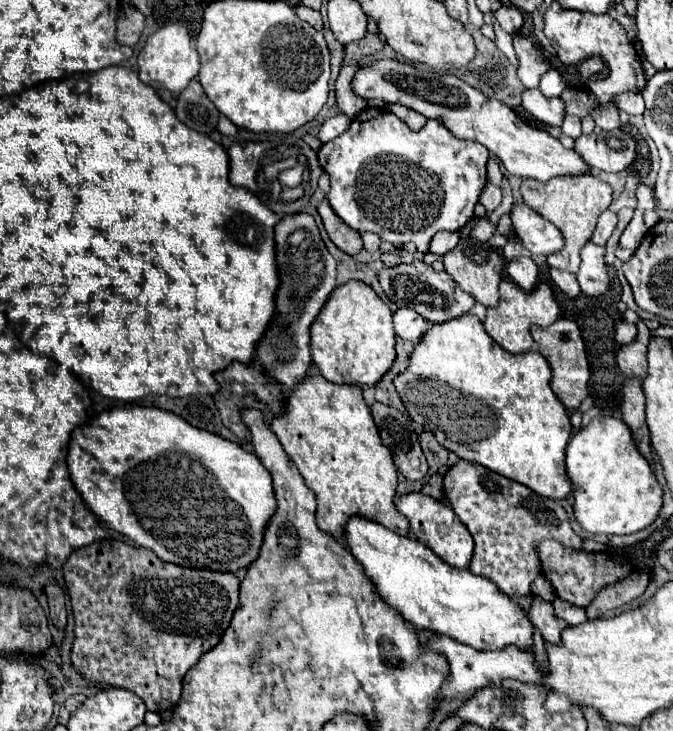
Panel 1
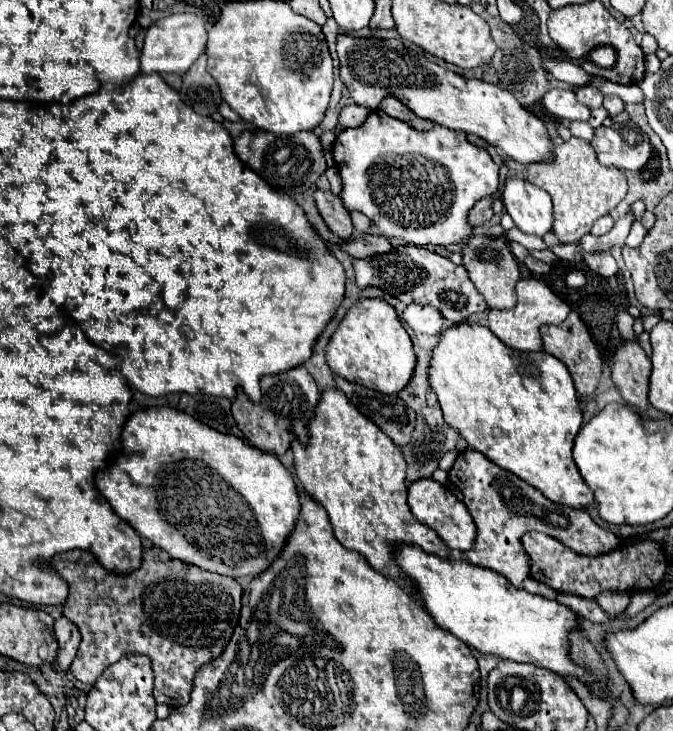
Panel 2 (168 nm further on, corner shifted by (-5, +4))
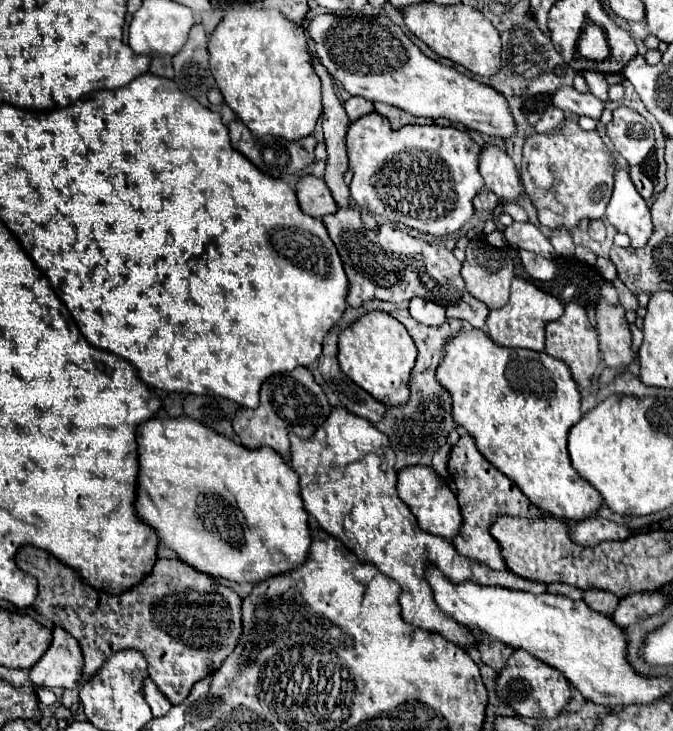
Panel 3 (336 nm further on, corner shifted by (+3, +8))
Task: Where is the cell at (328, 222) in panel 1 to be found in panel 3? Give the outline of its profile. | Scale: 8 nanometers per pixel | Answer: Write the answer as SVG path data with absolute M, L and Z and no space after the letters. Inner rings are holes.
M302 176L298 180L296 196L298 196L302 212L312 218L324 218L338 210L326 182L316 176Z

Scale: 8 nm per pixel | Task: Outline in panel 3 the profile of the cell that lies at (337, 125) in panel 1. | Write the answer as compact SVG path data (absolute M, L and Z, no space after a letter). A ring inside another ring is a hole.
M348 98L348 100L344 102L344 110L346 110L348 118L354 122L354 120L358 120L360 116L372 112L374 106L372 106L368 100L362 100L362 98Z

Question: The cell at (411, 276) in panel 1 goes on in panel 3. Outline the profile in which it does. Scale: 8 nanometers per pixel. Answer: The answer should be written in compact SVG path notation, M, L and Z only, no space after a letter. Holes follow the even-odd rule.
M340 208L336 214L324 216L322 222L326 224L330 238L338 248L348 276L346 300L350 306L360 306L364 300L406 302L414 296L420 296L444 306L448 318L460 318L470 322L474 328L486 328L484 320L488 316L488 306L466 292L464 280L460 276L462 264L450 250L414 238L390 224L366 230L358 226L362 224L360 214L350 208Z

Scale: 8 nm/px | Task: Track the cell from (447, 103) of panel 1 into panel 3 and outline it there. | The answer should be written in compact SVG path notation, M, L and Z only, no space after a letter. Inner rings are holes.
M318 14L310 24L310 36L316 42L320 62L350 96L392 104L414 116L432 120L446 118L452 124L464 124L490 138L508 140L518 130L508 102L498 90L430 60L416 44L412 44L402 28L386 16L348 18Z

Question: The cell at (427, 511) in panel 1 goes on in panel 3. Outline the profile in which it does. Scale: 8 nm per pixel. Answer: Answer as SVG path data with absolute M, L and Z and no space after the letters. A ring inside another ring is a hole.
M408 466L398 472L398 494L408 504L410 512L416 516L422 530L430 534L438 534L446 540L452 540L462 528L460 506L448 484L434 472L432 466Z

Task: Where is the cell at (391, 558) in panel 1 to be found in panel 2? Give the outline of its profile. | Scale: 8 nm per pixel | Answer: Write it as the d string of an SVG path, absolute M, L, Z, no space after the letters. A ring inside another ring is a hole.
M400 544L396 560L416 580L420 598L434 622L466 644L484 654L530 662L560 676L586 680L588 684L594 680L586 668L570 660L570 632L580 630L580 624L578 614L568 606L516 588L502 574L490 572L488 568L478 568L464 560L442 560L412 544Z

